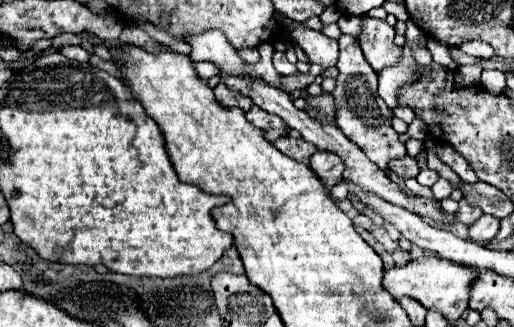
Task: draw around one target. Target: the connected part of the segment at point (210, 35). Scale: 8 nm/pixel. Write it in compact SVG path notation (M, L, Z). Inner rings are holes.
M206 31L200 37L190 37L188 39L192 53L190 59L192 61L212 61L218 69L232 73L232 75L244 75L244 77L252 77L250 65L246 61L242 61L236 53L236 49L232 45L228 45L226 37L220 31Z

